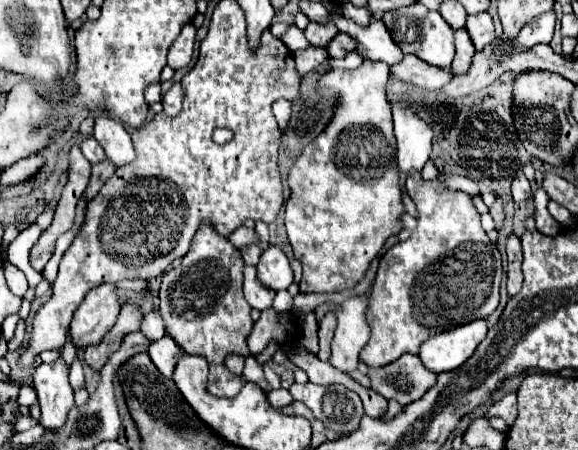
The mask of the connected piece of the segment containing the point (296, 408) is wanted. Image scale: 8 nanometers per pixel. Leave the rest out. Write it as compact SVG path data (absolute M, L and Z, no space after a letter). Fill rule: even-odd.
M293 401L293 403L289 403L289 405L285 405L285 407L281 407L279 409L281 413L293 413L293 415L303 415L303 417L313 417L313 413L305 407L305 405L301 405L301 403L297 403L297 401Z

